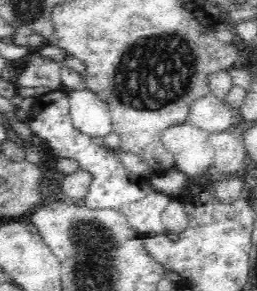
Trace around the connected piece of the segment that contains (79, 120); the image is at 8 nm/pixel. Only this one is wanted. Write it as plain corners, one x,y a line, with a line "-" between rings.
87,88
69,92
71,102
71,118
75,130
89,134
91,138
105,138
109,132
113,132
113,118
107,108
107,102
101,102
101,98

